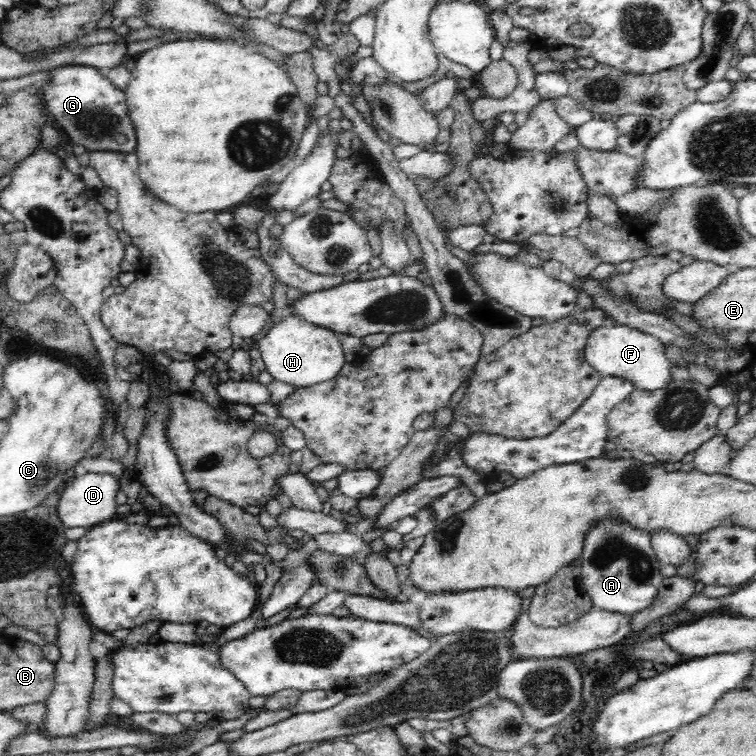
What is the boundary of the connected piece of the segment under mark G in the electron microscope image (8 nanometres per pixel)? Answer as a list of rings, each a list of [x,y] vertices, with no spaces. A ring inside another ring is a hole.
[[[66,65],[59,66],[58,68],[53,68],[47,70],[50,75],[49,83],[40,86],[41,88],[41,96],[44,96],[44,101],[46,108],[50,110],[50,119],[51,122],[54,123],[56,128],[61,128],[61,131],[64,134],[64,138],[66,142],[71,144],[80,144],[80,146],[84,146],[85,150],[109,150],[110,152],[122,152],[122,153],[134,153],[137,145],[137,138],[135,135],[135,126],[132,123],[131,117],[129,116],[129,110],[127,109],[127,100],[126,95],[123,89],[116,88],[112,81],[108,77],[105,77],[100,73],[99,69],[93,66],[84,66],[84,65]]]

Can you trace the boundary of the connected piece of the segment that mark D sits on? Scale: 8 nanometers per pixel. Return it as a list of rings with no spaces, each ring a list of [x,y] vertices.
[[[88,472],[88,474],[74,476],[73,480],[66,483],[58,503],[57,515],[66,529],[78,528],[78,526],[89,529],[94,524],[102,524],[106,520],[112,520],[114,516],[118,515],[115,496],[119,490],[121,490],[120,483],[113,474]]]

